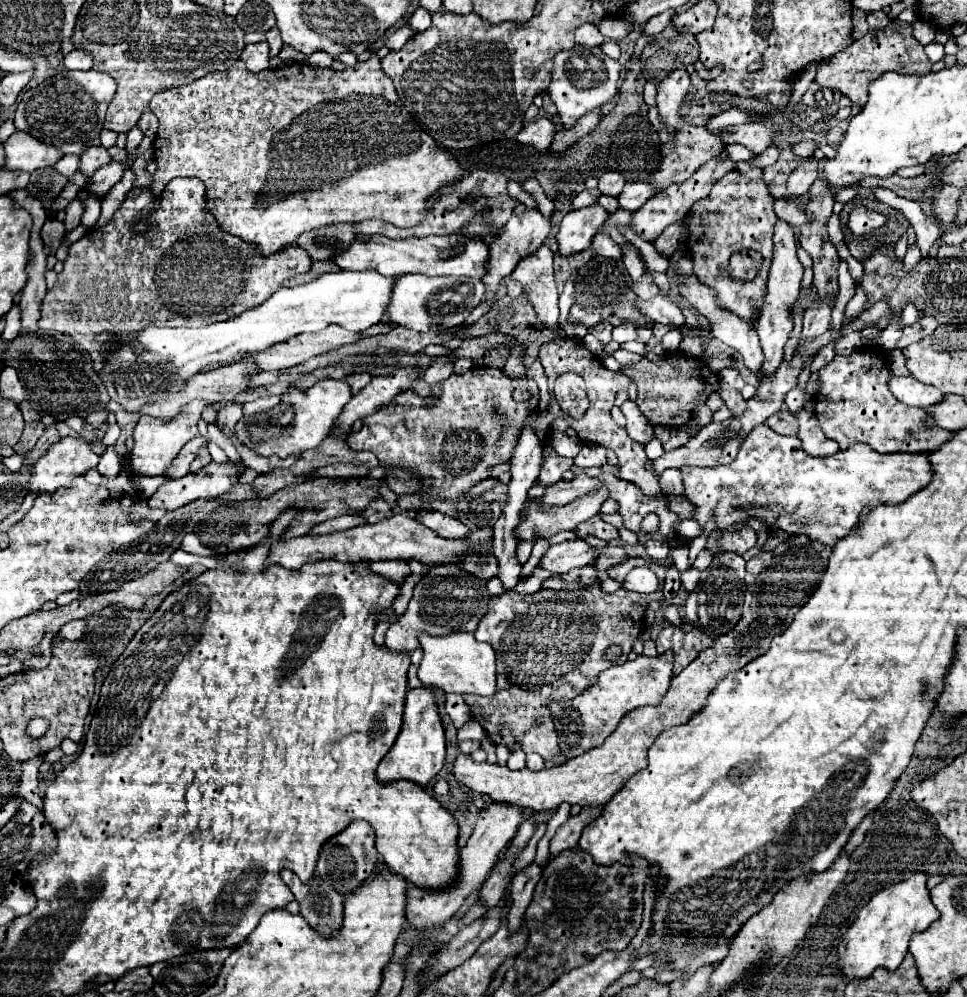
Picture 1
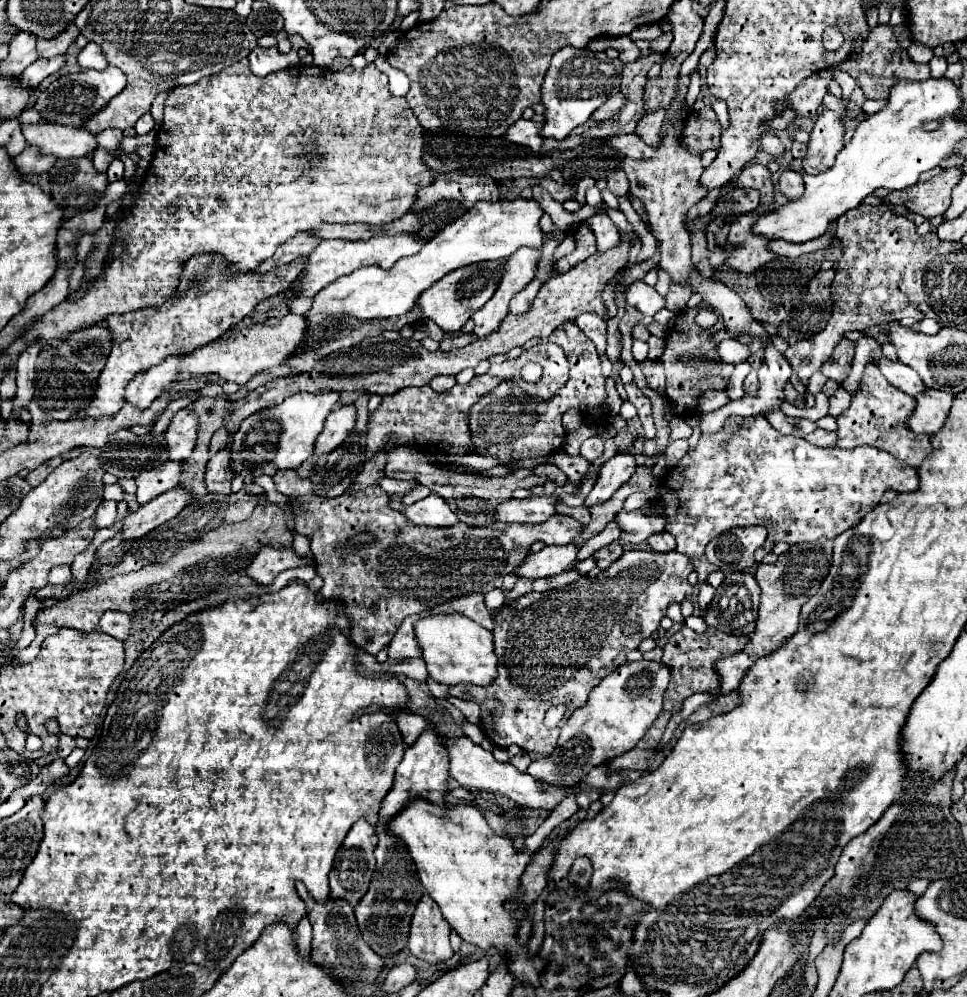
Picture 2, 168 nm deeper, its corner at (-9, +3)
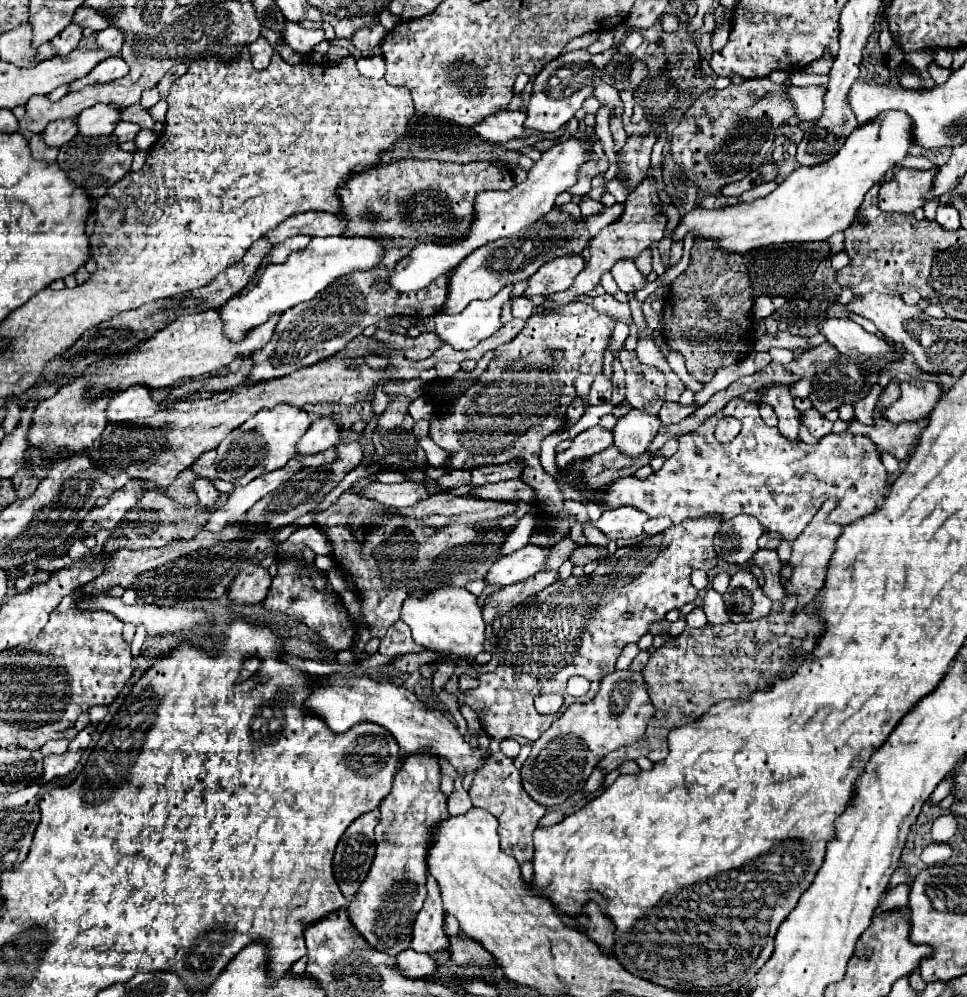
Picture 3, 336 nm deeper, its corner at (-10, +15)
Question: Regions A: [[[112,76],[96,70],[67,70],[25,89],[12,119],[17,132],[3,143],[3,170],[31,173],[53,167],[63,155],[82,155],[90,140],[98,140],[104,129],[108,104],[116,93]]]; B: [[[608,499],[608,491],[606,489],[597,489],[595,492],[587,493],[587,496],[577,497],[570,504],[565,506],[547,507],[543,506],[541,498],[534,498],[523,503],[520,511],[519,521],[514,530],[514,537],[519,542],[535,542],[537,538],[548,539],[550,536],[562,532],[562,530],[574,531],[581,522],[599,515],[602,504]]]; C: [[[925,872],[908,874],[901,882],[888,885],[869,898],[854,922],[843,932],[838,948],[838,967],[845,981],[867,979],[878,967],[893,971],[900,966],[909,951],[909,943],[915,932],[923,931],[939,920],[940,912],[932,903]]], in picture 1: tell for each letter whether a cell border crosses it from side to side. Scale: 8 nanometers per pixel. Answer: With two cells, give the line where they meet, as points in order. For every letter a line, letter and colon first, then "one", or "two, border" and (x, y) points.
A: two, border (17, 131), (21, 130), (29, 133), (43, 143), (55, 147), (62, 155)
B: one
C: one

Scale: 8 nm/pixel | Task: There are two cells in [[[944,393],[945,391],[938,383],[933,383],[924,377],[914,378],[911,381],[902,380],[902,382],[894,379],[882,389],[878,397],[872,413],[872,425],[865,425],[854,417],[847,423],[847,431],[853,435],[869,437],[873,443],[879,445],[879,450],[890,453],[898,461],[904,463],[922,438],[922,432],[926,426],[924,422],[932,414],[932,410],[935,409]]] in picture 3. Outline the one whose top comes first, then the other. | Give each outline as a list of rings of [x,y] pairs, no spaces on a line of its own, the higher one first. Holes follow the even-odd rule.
[[[914,378],[900,383],[900,397],[884,410],[884,418],[892,423],[924,423],[932,414],[945,391],[938,383]]]
[[[894,379],[882,389],[872,413],[872,425],[865,425],[854,417],[847,423],[847,431],[853,435],[869,437],[873,443],[879,445],[879,450],[890,453],[898,461],[904,463],[922,438],[926,423],[902,422],[897,424],[884,418],[884,410],[901,395],[900,383],[901,381]]]

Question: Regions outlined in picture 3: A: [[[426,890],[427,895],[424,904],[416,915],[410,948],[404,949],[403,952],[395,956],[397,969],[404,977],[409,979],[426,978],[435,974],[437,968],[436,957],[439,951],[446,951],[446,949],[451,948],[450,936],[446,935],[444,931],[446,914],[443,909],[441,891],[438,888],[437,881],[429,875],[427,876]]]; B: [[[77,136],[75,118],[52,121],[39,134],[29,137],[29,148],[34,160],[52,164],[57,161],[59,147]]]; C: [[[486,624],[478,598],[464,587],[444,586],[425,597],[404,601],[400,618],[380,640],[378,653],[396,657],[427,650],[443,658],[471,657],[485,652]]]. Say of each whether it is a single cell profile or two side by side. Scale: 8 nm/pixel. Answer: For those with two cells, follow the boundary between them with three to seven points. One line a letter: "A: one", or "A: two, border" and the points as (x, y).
A: two, border (410, 948), (423, 952), (435, 957)
B: two, border (39, 134), (39, 138), (46, 145), (55, 147), (58, 150)
C: two, border (399, 619), (409, 628), (411, 638), (424, 650)

